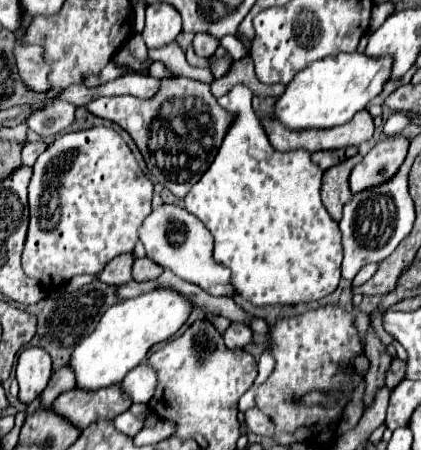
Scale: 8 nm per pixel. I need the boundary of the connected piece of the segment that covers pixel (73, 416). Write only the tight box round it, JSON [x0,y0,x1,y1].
[54,383,132,429]

